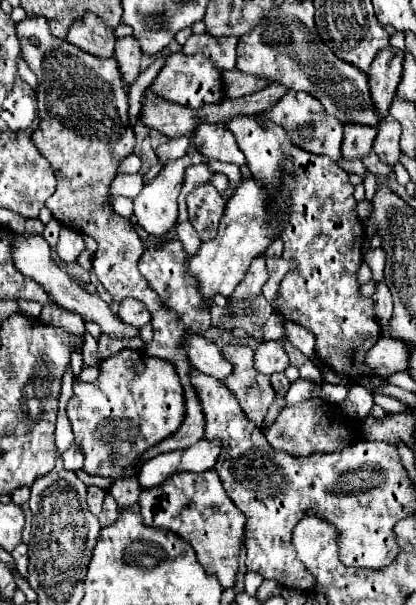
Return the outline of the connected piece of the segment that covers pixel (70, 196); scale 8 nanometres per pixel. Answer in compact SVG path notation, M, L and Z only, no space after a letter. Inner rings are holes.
M26 18L24 22L20 22L16 26L18 38L20 38L20 46L22 46L22 56L26 60L26 64L30 66L30 70L36 74L38 78L38 88L36 88L36 98L38 98L38 118L40 118L40 126L34 130L32 134L32 144L38 148L38 152L52 164L54 172L56 172L56 192L46 200L46 208L54 214L54 218L58 222L62 222L68 228L74 228L86 236L92 236L98 242L98 250L94 254L92 260L92 270L98 276L98 280L102 282L102 286L112 294L114 302L120 304L122 298L134 298L146 304L146 308L152 314L152 326L154 326L154 338L152 342L146 344L146 354L154 356L154 358L164 358L168 360L174 370L178 372L182 386L184 386L184 396L186 396L186 420L184 424L178 428L176 434L172 434L168 440L160 442L158 446L150 448L144 458L154 458L160 452L170 452L170 450L182 450L186 446L192 446L194 442L204 438L204 428L206 428L206 420L202 416L202 406L198 404L198 396L194 392L194 386L190 384L190 360L184 352L184 340L186 336L190 336L192 332L188 328L182 328L182 324L178 324L178 318L174 316L174 312L170 312L170 308L166 308L162 304L162 300L158 300L158 294L146 284L144 276L140 276L138 270L138 260L144 254L144 244L140 240L140 236L136 234L134 226L130 224L130 220L122 218L120 214L114 212L112 204L108 202L110 194L110 184L116 176L118 164L132 154L134 144L136 144L136 136L134 130L130 126L130 118L128 118L128 94L124 90L124 82L122 76L118 72L118 64L114 58L110 60L102 60L96 56L90 56L86 52L82 52L80 48L72 46L66 40L58 40L50 34L50 28L46 24L44 18Z

